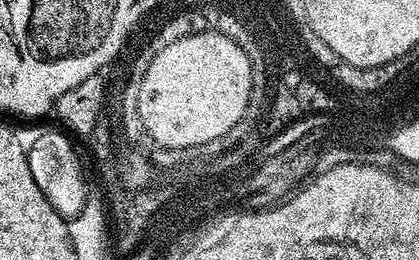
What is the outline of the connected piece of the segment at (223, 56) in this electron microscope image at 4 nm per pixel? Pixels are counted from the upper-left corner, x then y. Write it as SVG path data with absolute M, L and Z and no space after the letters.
M212 32L187 35L167 48L158 48L146 63L141 74L141 122L147 122L147 130L153 131L157 144L165 149L187 146L187 142L203 142L203 138L215 138L215 134L223 134L223 130L227 130L227 126L231 126L243 111L248 80L250 61L229 36Z

